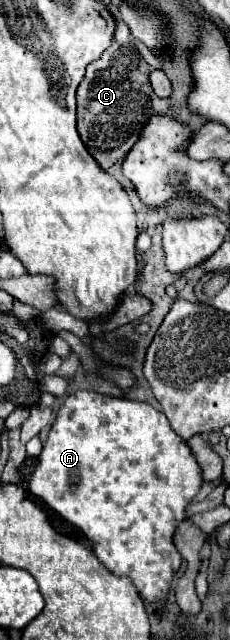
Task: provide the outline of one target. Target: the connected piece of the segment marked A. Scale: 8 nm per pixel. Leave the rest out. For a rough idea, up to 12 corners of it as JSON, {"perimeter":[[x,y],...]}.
{"perimeter":[[63,401],[29,491],[159,609],[201,489],[155,407]]}

